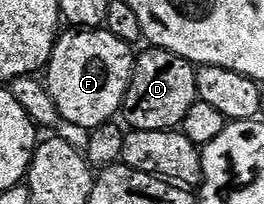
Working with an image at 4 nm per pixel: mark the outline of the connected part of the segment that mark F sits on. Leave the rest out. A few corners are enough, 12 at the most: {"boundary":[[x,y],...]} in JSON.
{"boundary":[[107,29],[56,40],[46,88],[87,129],[121,114],[133,44]]}

